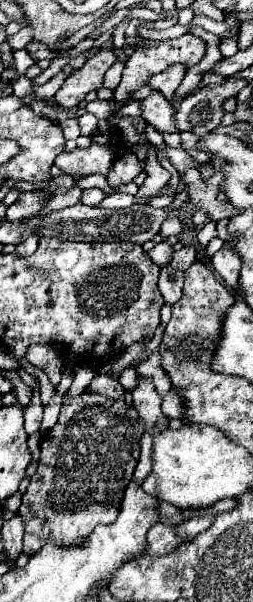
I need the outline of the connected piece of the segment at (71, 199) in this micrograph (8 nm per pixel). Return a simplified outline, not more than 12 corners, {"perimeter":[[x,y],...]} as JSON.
{"perimeter":[[72,188],[56,194],[49,204],[34,216],[45,216],[53,210],[74,206],[80,202],[82,190]]}

